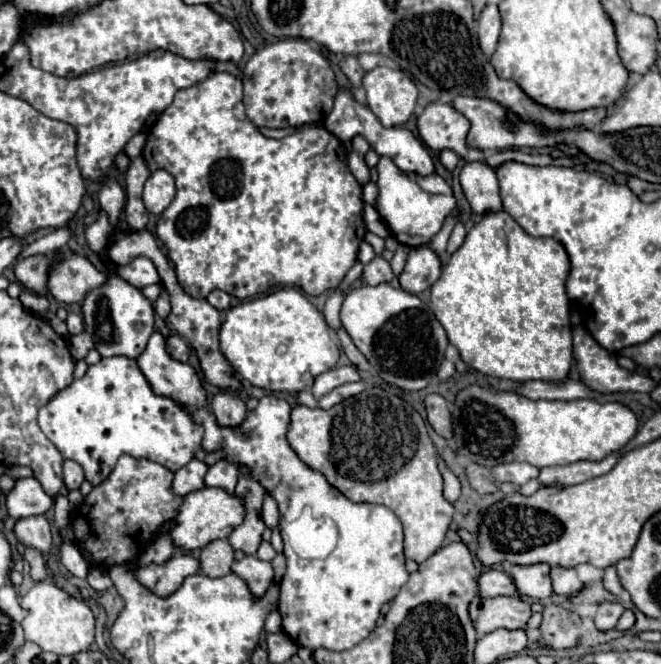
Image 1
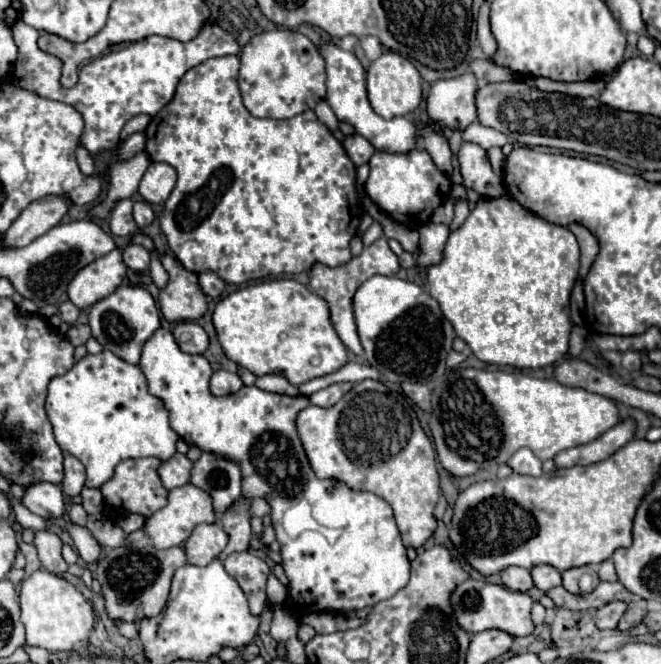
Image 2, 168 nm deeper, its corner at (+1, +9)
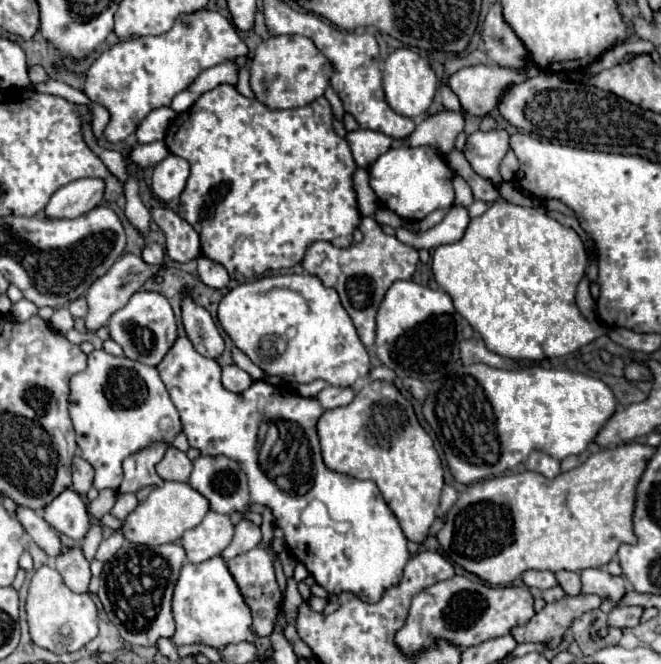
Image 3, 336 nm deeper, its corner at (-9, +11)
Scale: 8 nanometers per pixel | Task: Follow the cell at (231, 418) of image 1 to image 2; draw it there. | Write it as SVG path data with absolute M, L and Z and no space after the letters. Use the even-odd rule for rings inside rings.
M218 370L212 374L212 380L210 380L210 390L214 396L228 396L228 394L234 394L236 390L240 390L242 386L242 380L238 378L238 374L232 374L232 372L226 372L226 370Z

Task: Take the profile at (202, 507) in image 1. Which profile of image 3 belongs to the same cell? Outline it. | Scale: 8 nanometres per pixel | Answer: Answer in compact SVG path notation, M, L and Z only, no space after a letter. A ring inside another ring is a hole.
M164 482L162 488L154 488L146 498L146 502L138 504L136 510L128 514L122 532L134 544L146 544L146 546L170 544L180 540L186 530L196 528L206 516L208 508L210 508L208 500L198 490L190 488L190 484Z

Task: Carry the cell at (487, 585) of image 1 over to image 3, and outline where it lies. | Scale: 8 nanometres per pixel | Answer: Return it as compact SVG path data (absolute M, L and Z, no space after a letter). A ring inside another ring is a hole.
M526 570L522 574L522 582L528 588L540 588L540 590L546 590L546 588L552 588L558 584L554 572L542 572L542 570Z

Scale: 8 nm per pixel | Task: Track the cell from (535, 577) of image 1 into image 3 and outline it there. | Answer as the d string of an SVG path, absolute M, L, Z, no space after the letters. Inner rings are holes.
M560 570L556 574L558 584L564 588L564 592L568 596L578 596L580 594L580 574L576 572L568 572L568 570Z

